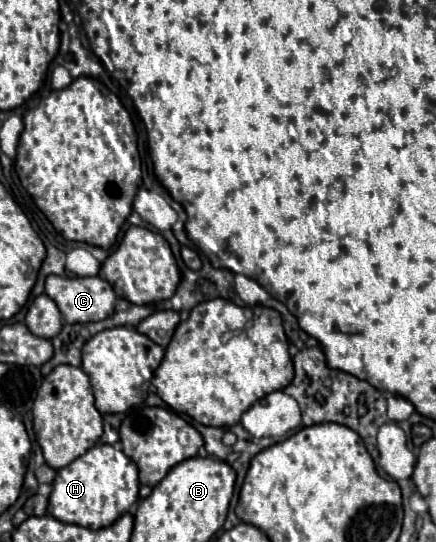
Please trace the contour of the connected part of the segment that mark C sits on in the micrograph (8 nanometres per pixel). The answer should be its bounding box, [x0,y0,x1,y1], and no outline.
[45,274,117,324]

